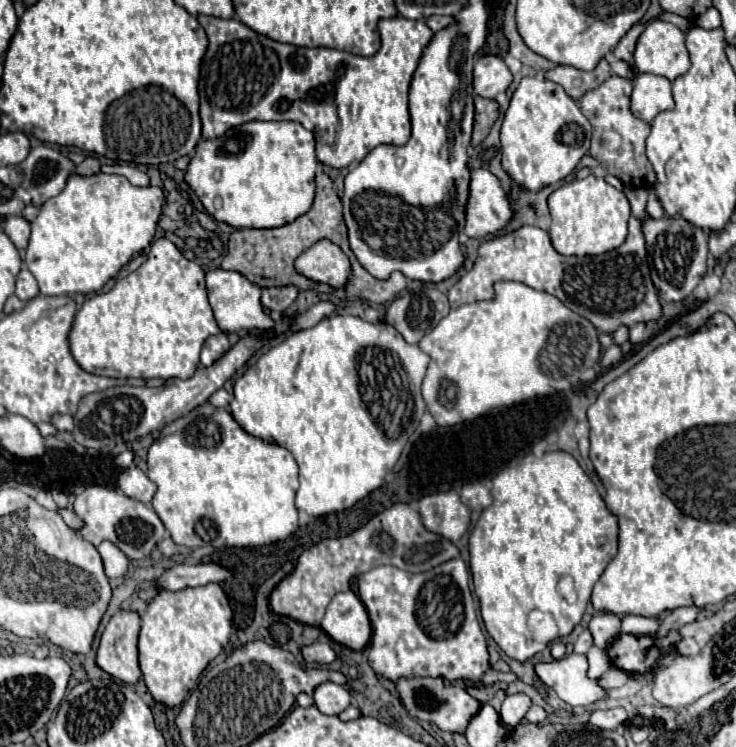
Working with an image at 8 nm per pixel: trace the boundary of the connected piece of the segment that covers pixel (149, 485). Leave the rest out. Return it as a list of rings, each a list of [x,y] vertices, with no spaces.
[[[129,467],[125,469],[121,475],[119,475],[119,481],[117,481],[119,489],[131,497],[131,499],[137,499],[145,505],[151,503],[155,491],[157,491],[157,485],[139,469],[139,467]]]

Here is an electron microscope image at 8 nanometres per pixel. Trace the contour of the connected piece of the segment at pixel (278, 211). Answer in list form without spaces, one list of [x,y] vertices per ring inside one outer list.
[[[249,121],[215,139],[203,139],[185,171],[185,183],[217,221],[235,229],[273,229],[307,213],[315,191],[315,137],[295,121]]]

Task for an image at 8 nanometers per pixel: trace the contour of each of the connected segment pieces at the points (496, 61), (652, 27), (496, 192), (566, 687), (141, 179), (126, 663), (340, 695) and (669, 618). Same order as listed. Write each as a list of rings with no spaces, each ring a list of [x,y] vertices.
[[[483,55],[475,61],[473,87],[477,95],[493,99],[497,93],[507,91],[511,81],[513,81],[513,75],[501,57]]]
[[[661,19],[651,21],[637,41],[635,69],[675,81],[687,73],[689,65],[685,35],[681,29]]]
[[[475,169],[471,173],[467,203],[467,237],[487,237],[505,229],[515,215],[515,201],[505,193],[497,175],[489,169]]]
[[[577,653],[535,667],[539,679],[569,705],[593,705],[607,699],[607,689],[601,687],[599,679],[591,679],[587,669],[587,655]]]
[[[103,165],[101,167],[103,173],[115,173],[115,175],[123,175],[127,177],[127,181],[133,185],[133,187],[147,187],[149,185],[149,177],[139,171],[137,167],[131,167],[131,165]]]
[[[117,611],[107,623],[95,655],[97,667],[123,683],[135,683],[141,677],[137,663],[139,623],[137,613]]]
[[[329,681],[315,689],[313,699],[315,699],[315,705],[319,707],[319,711],[325,715],[339,715],[351,703],[349,691],[343,685],[329,683]]]
[[[695,607],[675,609],[675,611],[671,611],[671,613],[665,613],[665,615],[661,617],[661,623],[659,623],[659,629],[657,629],[655,637],[665,637],[665,635],[669,635],[669,631],[681,629],[683,625],[695,621],[697,613],[699,613],[699,609],[695,609]]]

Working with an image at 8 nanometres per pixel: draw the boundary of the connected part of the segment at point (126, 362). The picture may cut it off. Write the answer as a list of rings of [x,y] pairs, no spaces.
[[[165,237],[151,243],[147,261],[113,287],[109,293],[99,293],[87,299],[81,311],[75,315],[73,329],[69,335],[71,353],[75,361],[89,373],[105,377],[179,377],[189,379],[199,367],[199,353],[207,337],[221,333],[215,323],[205,287],[205,273],[195,263],[183,257],[183,253]]]

